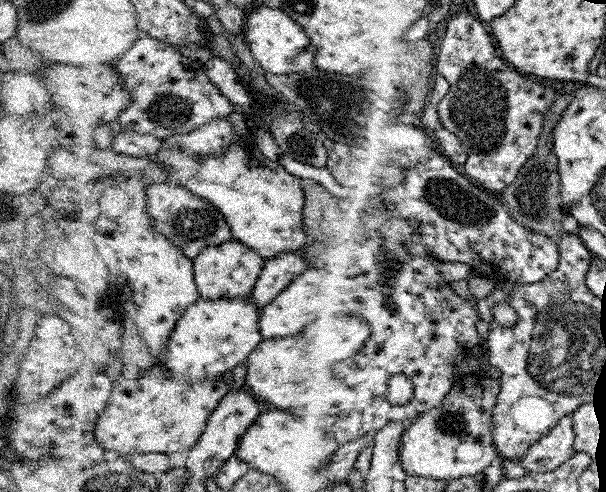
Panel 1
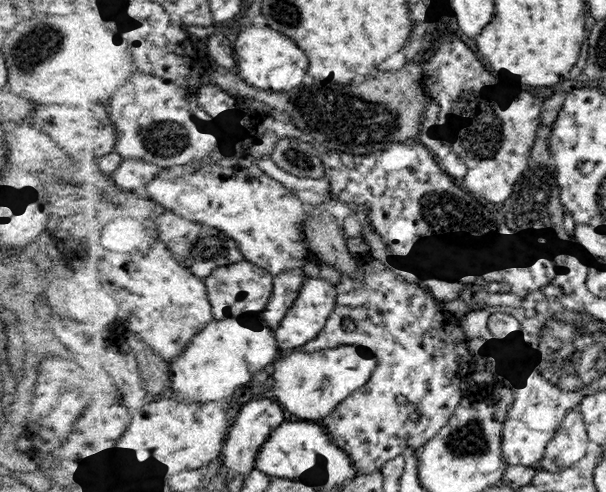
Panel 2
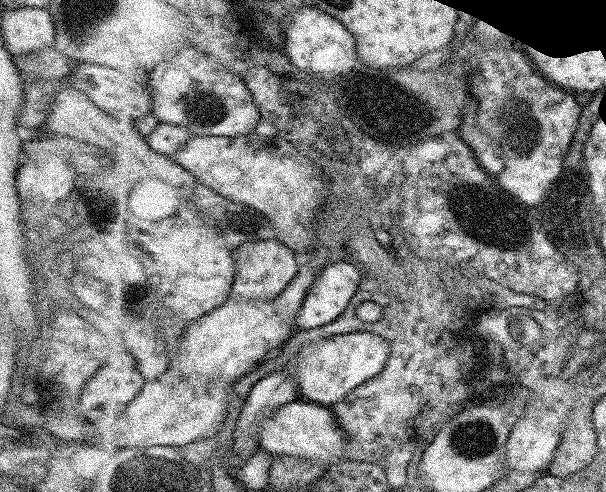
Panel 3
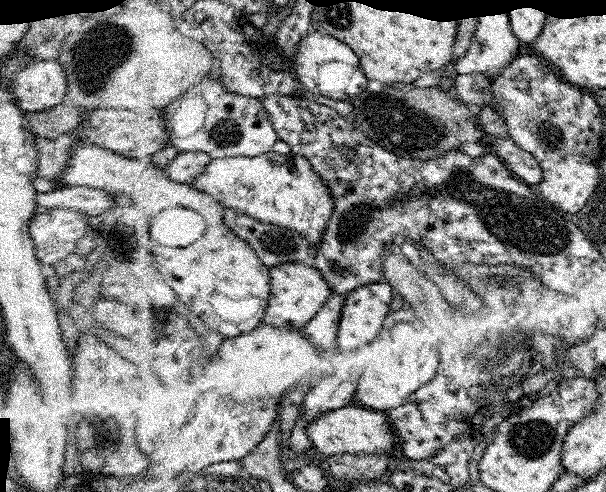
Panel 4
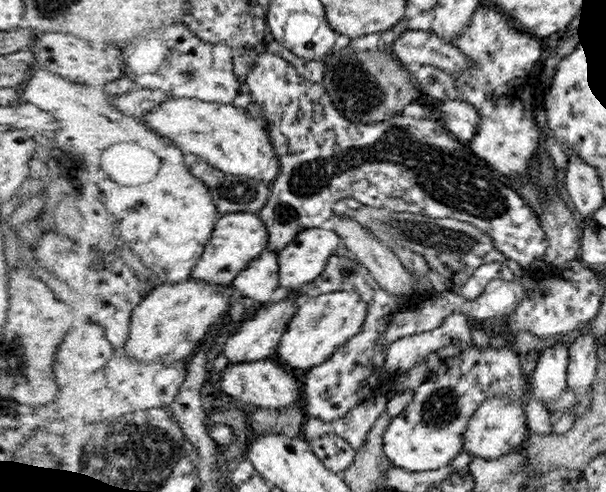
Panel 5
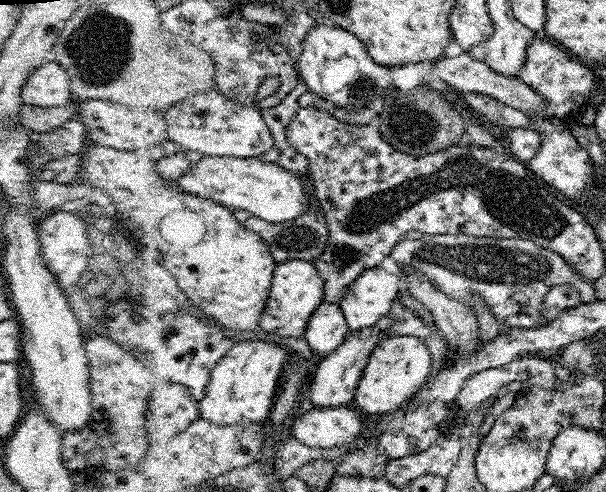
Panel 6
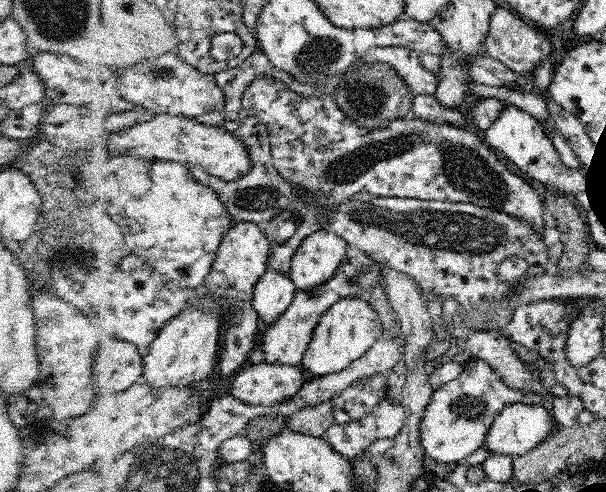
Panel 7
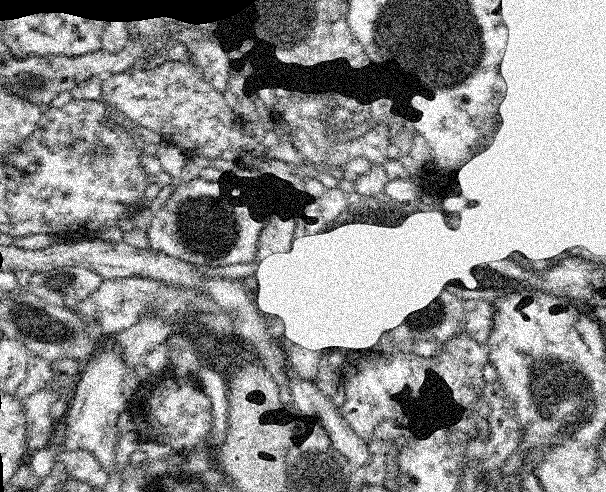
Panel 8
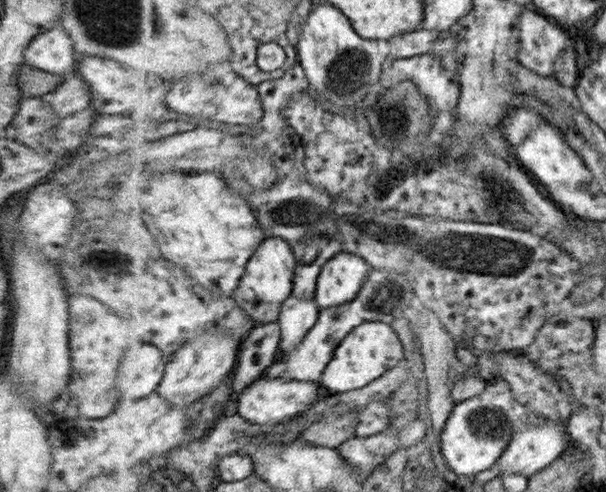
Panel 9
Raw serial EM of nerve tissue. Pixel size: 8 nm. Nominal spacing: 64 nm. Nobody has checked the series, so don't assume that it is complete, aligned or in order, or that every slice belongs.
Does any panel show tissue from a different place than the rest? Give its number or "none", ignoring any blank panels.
8

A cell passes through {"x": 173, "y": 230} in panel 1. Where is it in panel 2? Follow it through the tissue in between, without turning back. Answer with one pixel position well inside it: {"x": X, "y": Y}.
{"x": 205, "y": 249}

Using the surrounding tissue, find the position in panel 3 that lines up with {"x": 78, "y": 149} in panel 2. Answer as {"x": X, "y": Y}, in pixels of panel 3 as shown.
{"x": 116, "y": 110}

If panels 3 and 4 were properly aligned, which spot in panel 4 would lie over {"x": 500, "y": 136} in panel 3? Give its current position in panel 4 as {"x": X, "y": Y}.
{"x": 529, "y": 147}

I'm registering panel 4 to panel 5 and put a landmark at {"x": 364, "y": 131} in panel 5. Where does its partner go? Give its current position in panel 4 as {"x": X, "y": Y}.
{"x": 422, "y": 170}

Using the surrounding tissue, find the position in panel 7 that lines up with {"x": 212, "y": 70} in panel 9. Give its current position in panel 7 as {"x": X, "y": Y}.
{"x": 162, "y": 63}

